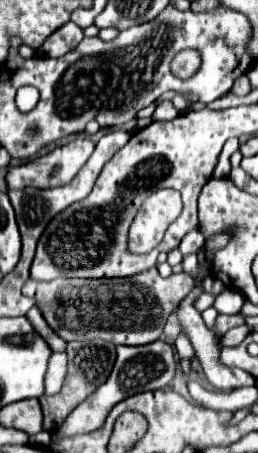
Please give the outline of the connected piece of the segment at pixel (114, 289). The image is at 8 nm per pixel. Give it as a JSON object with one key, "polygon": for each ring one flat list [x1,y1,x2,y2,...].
{"polygon":[[151,268,129,278,57,278,53,282,27,280,23,286,23,294,35,298,45,322,65,342,99,338,113,344,143,346,155,342,161,336,167,316,193,288,195,278,187,272,161,278,157,268]]}

